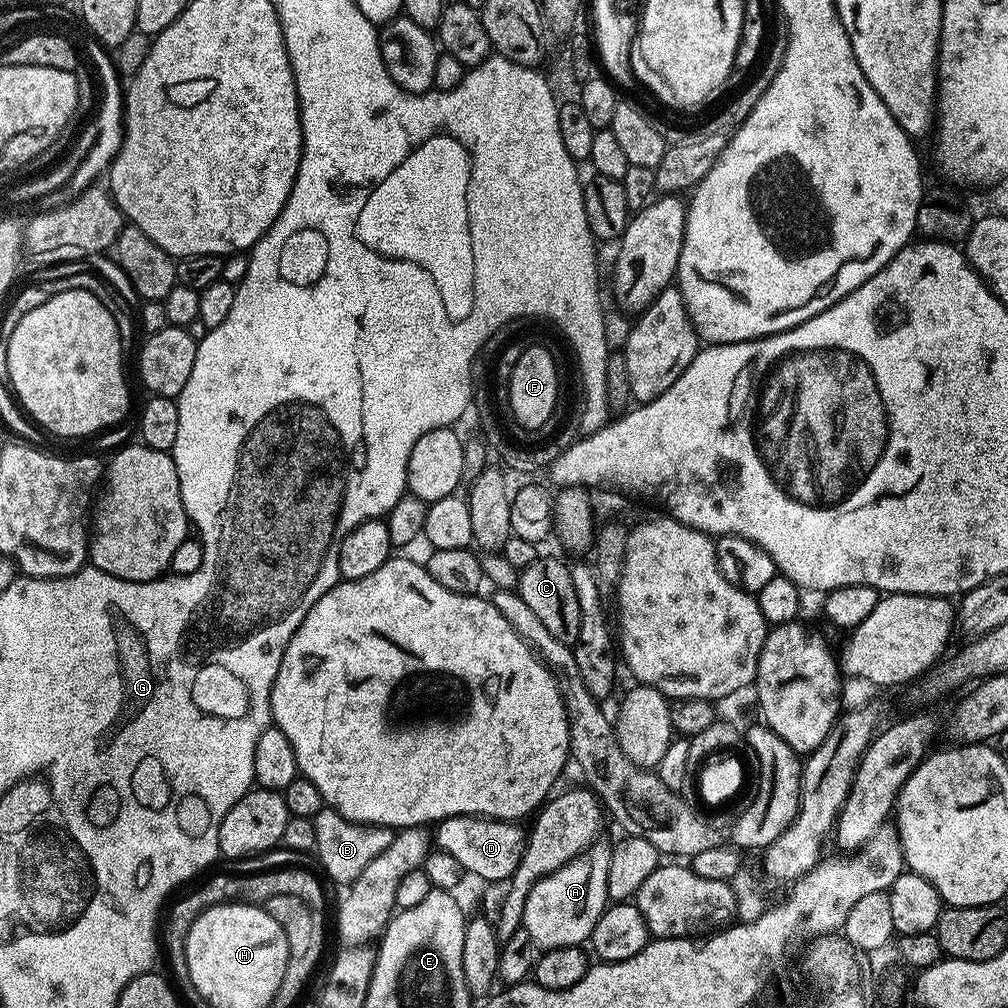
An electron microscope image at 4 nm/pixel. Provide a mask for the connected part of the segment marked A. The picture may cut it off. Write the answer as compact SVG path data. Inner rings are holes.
M594 851L581 852L562 867L542 876L529 890L522 928L537 949L575 948L591 941L594 926L610 903L608 867L612 857L611 851Z

